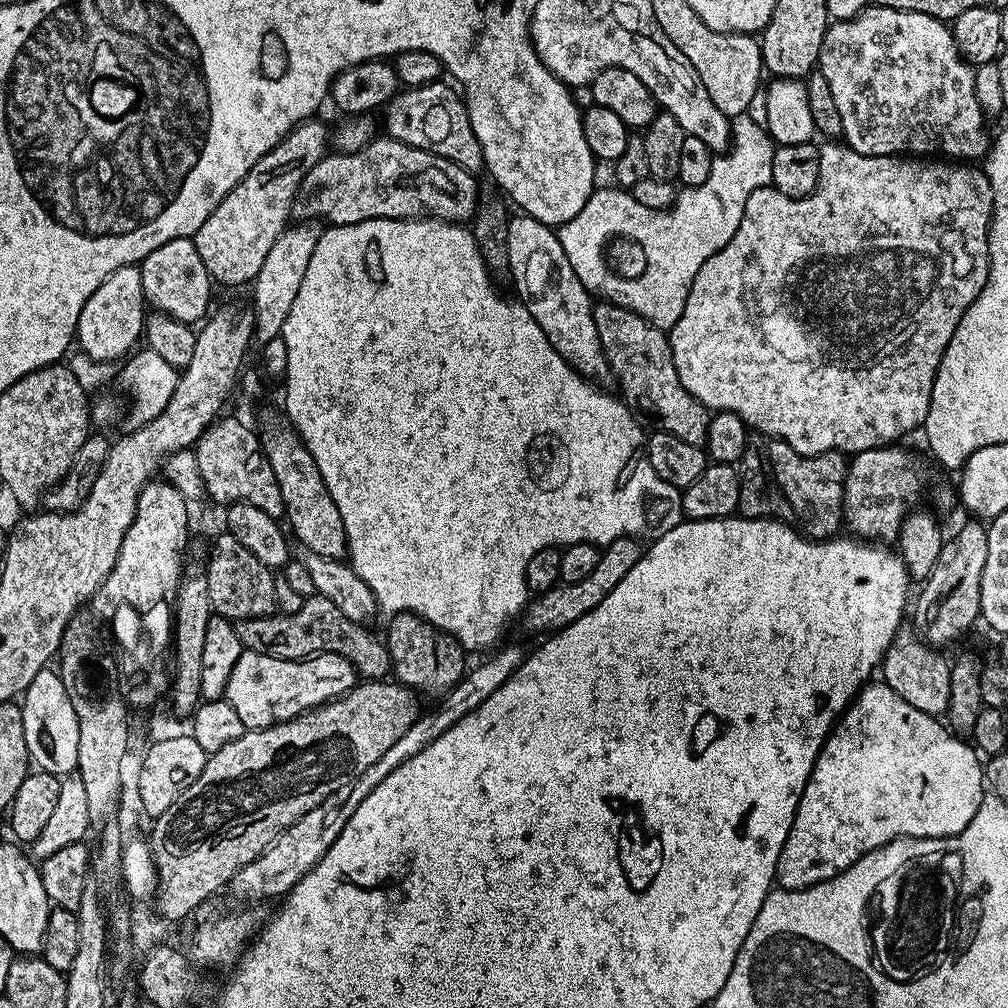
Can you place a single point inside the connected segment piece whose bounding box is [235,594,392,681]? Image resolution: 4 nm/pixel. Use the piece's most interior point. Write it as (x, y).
(319, 627)

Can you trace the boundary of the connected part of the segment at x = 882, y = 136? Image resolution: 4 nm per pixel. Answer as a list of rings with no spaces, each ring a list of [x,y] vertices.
[[[865,7],[852,20],[838,20],[829,23],[826,38],[822,38],[822,50],[818,70],[826,78],[838,105],[838,114],[842,117],[844,134],[843,143],[863,156],[895,156],[897,154],[939,154],[956,162],[976,162],[976,159],[987,157],[990,151],[990,132],[984,129],[986,117],[984,107],[978,102],[978,94],[974,92],[974,68],[960,54],[956,39],[952,36],[951,27],[945,21],[930,14],[907,12],[897,8]]]

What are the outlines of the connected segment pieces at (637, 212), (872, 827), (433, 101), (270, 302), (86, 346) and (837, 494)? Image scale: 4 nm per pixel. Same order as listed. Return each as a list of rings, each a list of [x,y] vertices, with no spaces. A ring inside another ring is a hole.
[[[752,114],[731,117],[732,142],[727,153],[717,155],[713,159],[710,178],[706,178],[702,186],[681,187],[677,191],[676,201],[670,208],[642,206],[642,202],[632,197],[631,191],[619,186],[611,186],[612,188],[600,186],[593,191],[586,206],[582,206],[580,213],[569,224],[563,225],[558,232],[562,246],[570,258],[570,266],[574,266],[574,274],[578,274],[582,286],[588,293],[601,301],[629,308],[631,312],[636,308],[636,304],[686,306],[690,290],[688,280],[694,282],[702,262],[706,262],[706,258],[722,250],[722,246],[726,246],[726,242],[734,238],[734,230],[738,230],[738,222],[742,222],[742,214],[746,210],[746,198],[750,198],[754,190],[771,185],[776,148],[767,127],[757,117],[756,120]],[[632,244],[640,248],[641,254],[644,255],[644,269],[637,276],[623,276],[622,273],[615,272],[615,260],[623,252],[630,251]]]
[[[872,682],[861,688],[856,699],[844,709],[843,716],[836,721],[832,733],[824,741],[822,750],[814,762],[810,778],[802,790],[798,810],[794,814],[792,829],[782,846],[782,854],[778,858],[775,883],[781,888],[788,889],[789,892],[799,888],[809,888],[818,882],[826,882],[830,878],[834,878],[838,873],[848,869],[859,856],[864,856],[875,848],[886,846],[892,840],[903,836],[913,836],[914,838],[958,836],[962,830],[966,830],[966,826],[970,826],[970,818],[974,818],[974,814],[978,814],[978,806],[986,795],[982,760],[977,749],[971,743],[961,744],[960,741],[955,740],[958,738],[943,723],[940,725],[940,722],[935,716],[926,714],[922,710],[914,710],[914,706],[910,706],[910,702],[898,698],[898,694],[894,694],[894,690],[890,690],[883,682],[877,682],[877,684]]]
[[[437,82],[397,92],[386,105],[387,135],[393,140],[438,154],[462,166],[467,172],[483,173],[485,166],[482,146],[474,134],[474,126],[470,124],[463,99],[458,95],[457,89],[452,88],[447,88],[444,82]]]
[[[296,222],[286,227],[278,242],[270,246],[270,254],[266,254],[262,270],[258,270],[255,280],[250,285],[252,291],[250,319],[257,345],[263,346],[283,333],[284,323],[290,314],[290,306],[294,306],[294,298],[298,298],[298,286],[302,286],[306,266],[310,266],[310,254],[314,254],[314,246],[318,246],[321,231],[319,223]]]
[[[127,264],[124,268],[114,270],[82,306],[75,334],[79,351],[85,352],[94,360],[119,360],[127,357],[136,346],[136,339],[141,339],[145,317],[146,301],[139,267]]]
[[[775,438],[767,441],[766,459],[772,477],[790,502],[793,513],[808,519],[809,537],[827,540],[835,537],[842,528],[844,518],[844,476],[848,473],[848,460],[842,452],[823,452],[817,456],[803,456],[784,440]]]

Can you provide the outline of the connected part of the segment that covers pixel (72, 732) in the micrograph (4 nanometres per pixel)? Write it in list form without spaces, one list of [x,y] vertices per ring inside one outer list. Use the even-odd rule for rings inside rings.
[[[52,668],[39,671],[21,697],[20,705],[28,755],[35,767],[61,778],[75,773],[78,767],[79,726],[76,711],[59,673]]]

